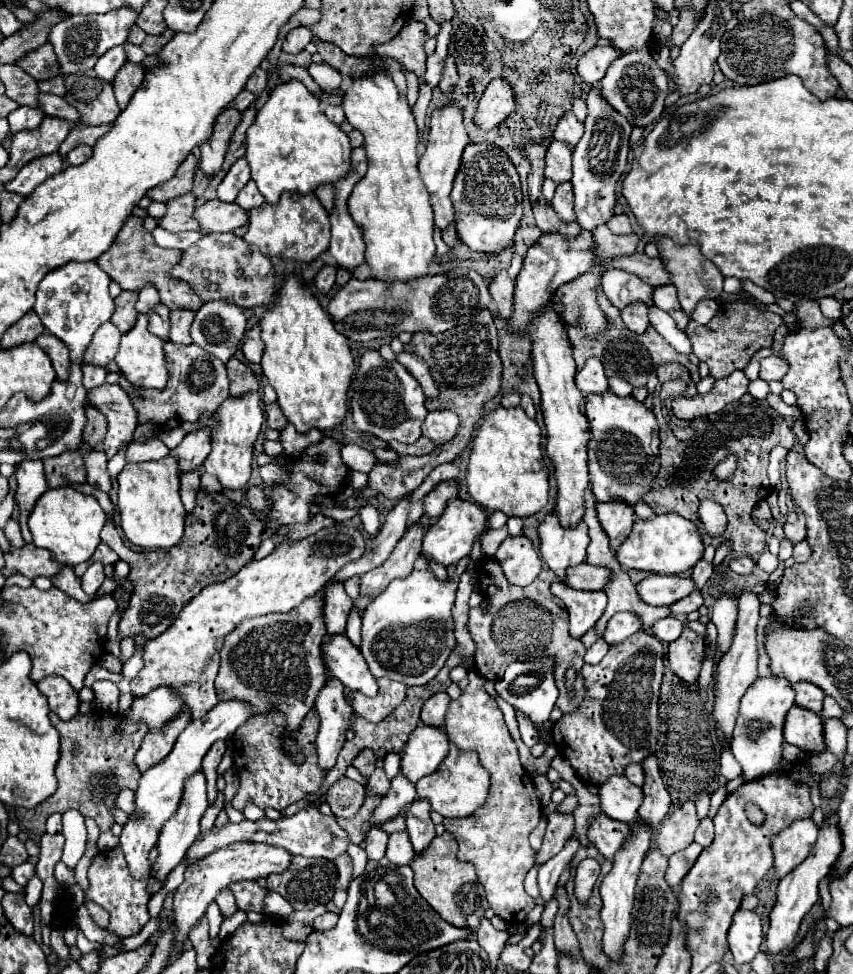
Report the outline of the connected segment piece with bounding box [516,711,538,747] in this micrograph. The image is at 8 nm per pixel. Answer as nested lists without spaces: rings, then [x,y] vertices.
[[[516,711],[516,719],[518,719],[518,727],[520,727],[520,735],[522,735],[522,741],[526,743],[526,747],[534,747],[536,745],[536,729],[532,725],[532,721],[522,715],[520,711]]]

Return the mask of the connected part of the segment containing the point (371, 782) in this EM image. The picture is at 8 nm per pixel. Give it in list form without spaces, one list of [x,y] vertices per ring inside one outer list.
[[[376,769],[370,777],[368,777],[368,785],[366,787],[374,787],[374,793],[378,795],[386,795],[390,789],[390,779],[386,777],[384,769]]]

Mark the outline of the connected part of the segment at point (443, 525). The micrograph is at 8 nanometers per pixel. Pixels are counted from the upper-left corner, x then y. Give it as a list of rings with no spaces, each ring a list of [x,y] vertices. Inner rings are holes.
[[[456,499],[456,501],[452,501],[452,505],[446,507],[442,517],[428,529],[424,543],[422,543],[422,557],[426,559],[426,563],[434,561],[444,567],[458,563],[462,557],[466,557],[470,553],[474,537],[482,535],[484,531],[486,531],[486,513],[482,511],[482,507]]]

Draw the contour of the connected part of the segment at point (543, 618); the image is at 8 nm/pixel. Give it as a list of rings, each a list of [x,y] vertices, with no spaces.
[[[484,559],[476,571],[478,589],[488,601],[488,609],[482,607],[470,609],[470,621],[468,631],[474,637],[476,643],[476,655],[474,665],[476,671],[490,681],[502,679],[506,667],[514,661],[534,661],[540,657],[552,657],[554,659],[554,679],[556,687],[560,691],[556,707],[562,713],[574,713],[578,701],[568,701],[566,687],[564,687],[564,671],[568,667],[574,667],[578,673],[578,685],[584,685],[584,677],[580,677],[580,669],[584,665],[584,653],[586,647],[580,639],[572,639],[568,633],[568,613],[562,605],[558,605],[556,597],[550,593],[550,585],[554,581],[554,573],[550,569],[544,569],[534,583],[528,587],[510,585],[500,571],[500,567],[494,563],[494,559]]]

